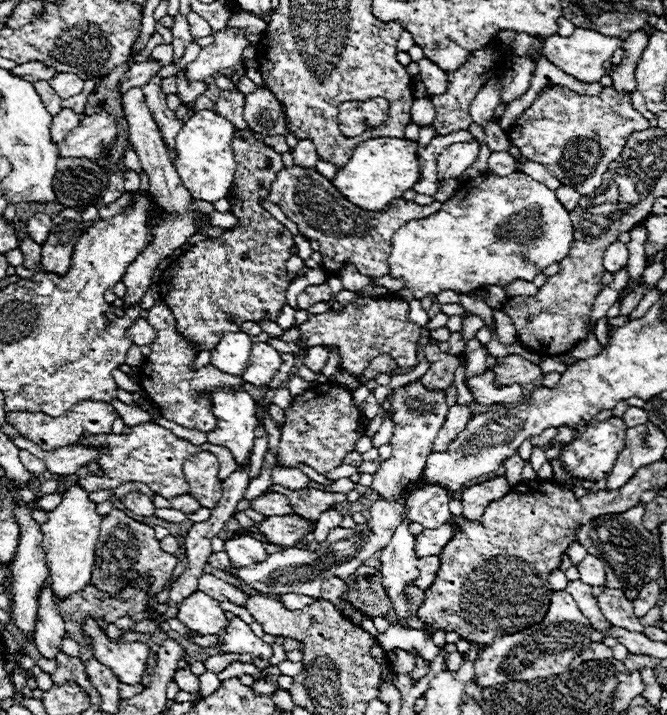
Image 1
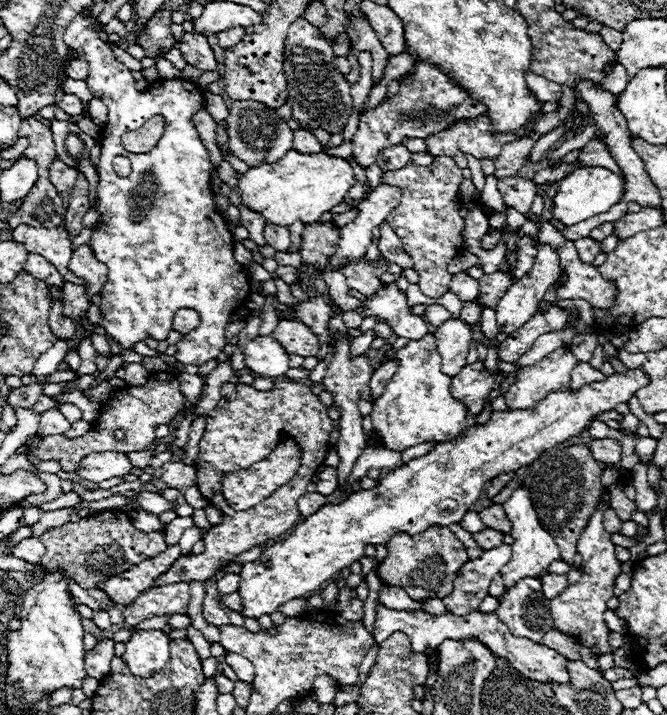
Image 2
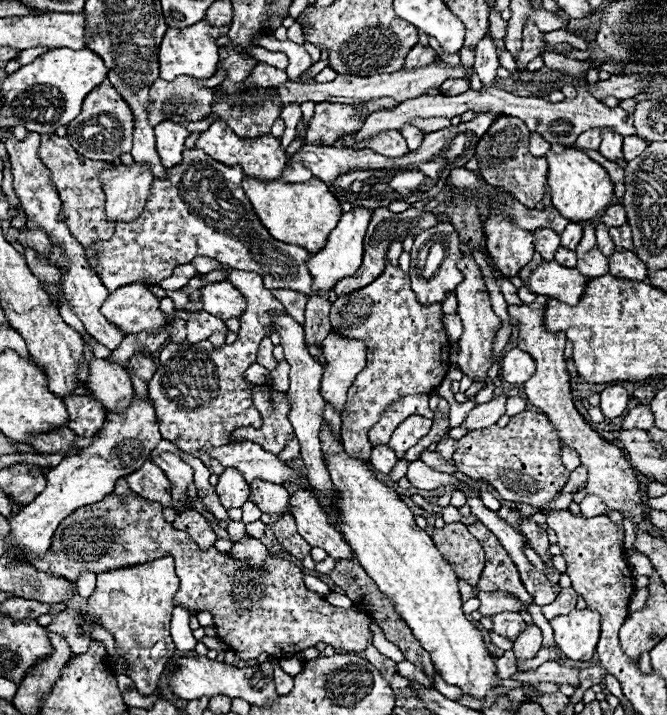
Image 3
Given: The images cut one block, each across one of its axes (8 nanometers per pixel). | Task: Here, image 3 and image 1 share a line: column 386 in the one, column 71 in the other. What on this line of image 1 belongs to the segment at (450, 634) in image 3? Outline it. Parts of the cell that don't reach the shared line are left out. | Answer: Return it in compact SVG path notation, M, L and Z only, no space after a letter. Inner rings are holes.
M78 484L70 486L62 494L62 502L52 512L48 512L48 522L42 524L42 548L46 552L50 568L50 586L58 600L70 598L86 584L90 584L90 574L94 568L94 546L98 542L100 522L102 516L96 514L96 504L88 500L88 492L84 492Z

